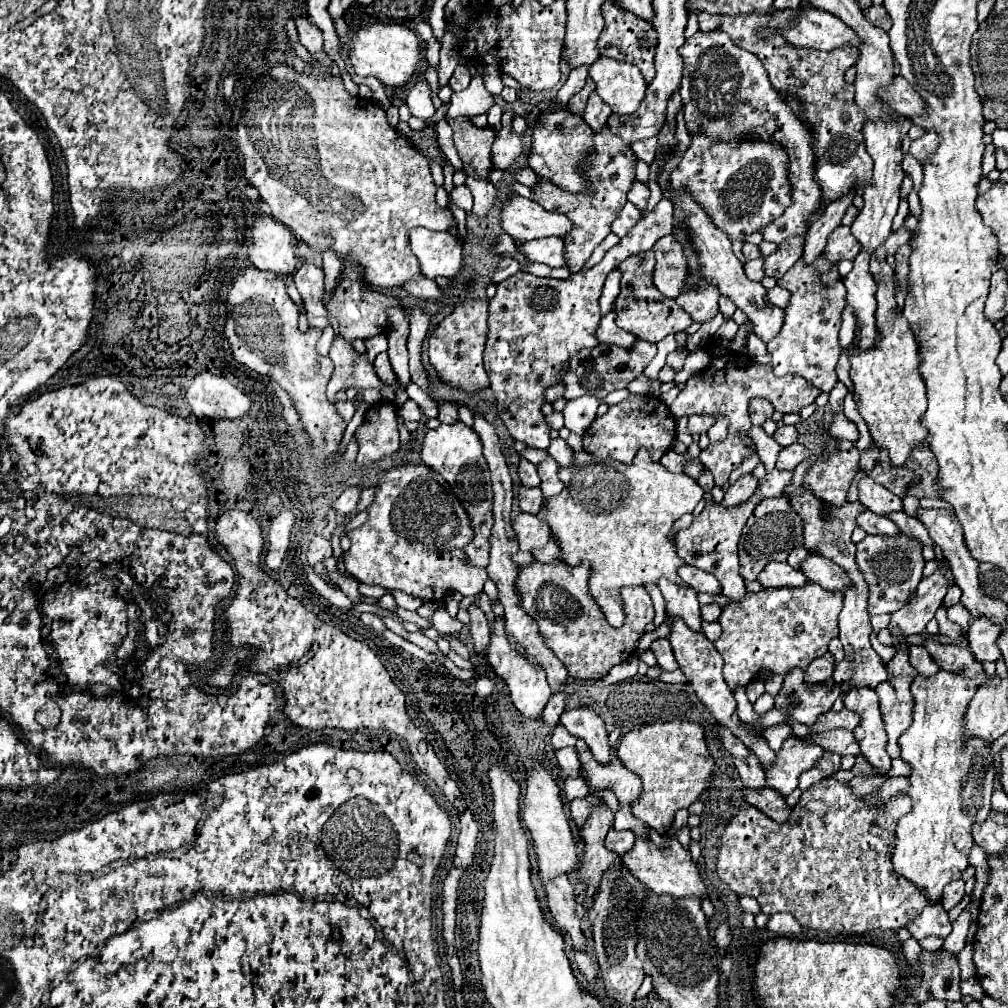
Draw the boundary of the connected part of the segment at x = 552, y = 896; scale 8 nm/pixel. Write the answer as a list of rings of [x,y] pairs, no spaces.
[[[560,876],[556,878],[556,882],[544,886],[544,890],[548,894],[548,908],[556,926],[570,934],[574,950],[584,950],[586,936],[580,926],[582,918],[576,912],[576,894],[572,882],[568,880],[568,876]]]

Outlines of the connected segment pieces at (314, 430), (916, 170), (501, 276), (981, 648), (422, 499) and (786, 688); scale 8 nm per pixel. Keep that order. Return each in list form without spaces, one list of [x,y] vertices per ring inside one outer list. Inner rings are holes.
[[[256,268],[240,270],[226,304],[230,312],[226,320],[226,338],[232,346],[234,358],[258,374],[268,374],[290,394],[302,418],[302,426],[314,442],[314,456],[320,462],[332,462],[346,424],[338,416],[334,404],[326,398],[326,384],[332,376],[332,360],[316,354],[316,342],[322,330],[310,328],[308,334],[302,334],[298,330],[300,308],[288,296],[282,278]]]
[[[906,154],[902,160],[902,170],[906,172],[906,176],[910,176],[910,178],[912,178],[912,182],[914,182],[914,190],[918,192],[918,190],[920,190],[920,186],[922,186],[922,178],[924,178],[922,164],[920,164],[914,156]]]
[[[506,256],[506,258],[502,258],[502,262],[498,264],[498,268],[496,268],[494,276],[492,276],[492,282],[502,282],[502,280],[510,278],[512,274],[516,274],[518,270],[520,270],[520,262]]]
[[[976,616],[970,620],[970,628],[968,628],[968,644],[970,644],[970,650],[974,654],[976,660],[984,662],[984,660],[990,660],[990,662],[996,662],[1002,654],[1000,654],[1000,648],[996,644],[996,638],[1000,634],[1000,628],[986,616]]]
[[[428,466],[392,468],[378,482],[368,520],[362,528],[348,532],[348,538],[352,546],[344,554],[346,572],[364,584],[402,590],[426,602],[442,602],[452,590],[476,596],[488,580],[486,568],[470,564],[462,550],[474,538],[468,512],[448,482]]]
[[[792,668],[784,674],[784,682],[776,698],[776,710],[786,718],[812,726],[824,712],[828,712],[834,700],[840,696],[840,686],[834,682],[826,686],[824,682],[806,684],[806,670]]]

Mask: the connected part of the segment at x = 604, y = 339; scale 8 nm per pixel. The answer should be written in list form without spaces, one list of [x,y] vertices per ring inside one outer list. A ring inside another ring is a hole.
[[[614,312],[606,314],[606,316],[600,320],[600,326],[598,326],[598,330],[596,330],[596,338],[598,338],[598,342],[602,342],[602,344],[616,344],[616,346],[626,348],[626,350],[632,348],[634,342],[638,340],[634,334],[628,334],[628,332],[620,330],[620,328],[616,326],[616,322],[614,322]]]

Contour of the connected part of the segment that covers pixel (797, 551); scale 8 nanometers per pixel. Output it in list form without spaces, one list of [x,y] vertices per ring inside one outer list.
[[[795,546],[792,549],[792,552],[790,552],[787,562],[793,568],[799,569],[800,563],[806,558],[808,553],[809,553],[808,550],[805,549],[803,546],[801,547]]]

